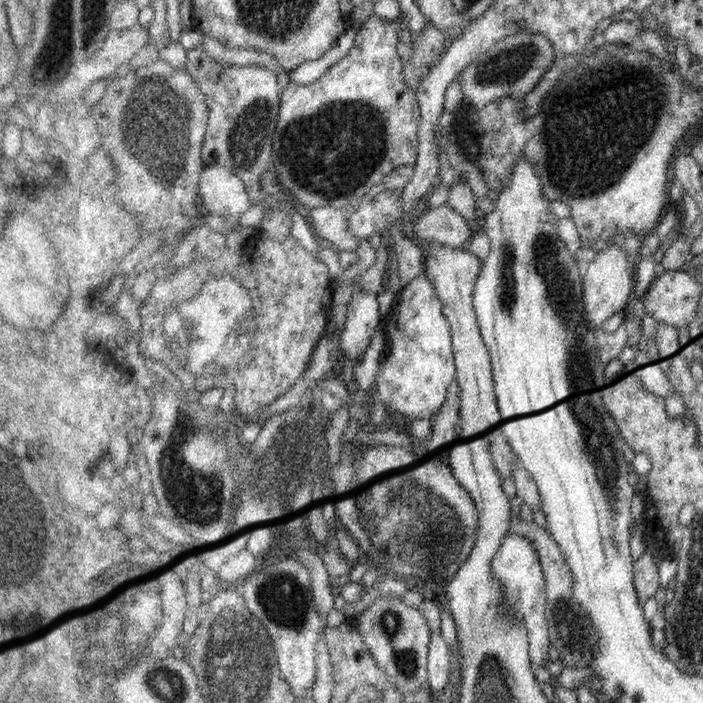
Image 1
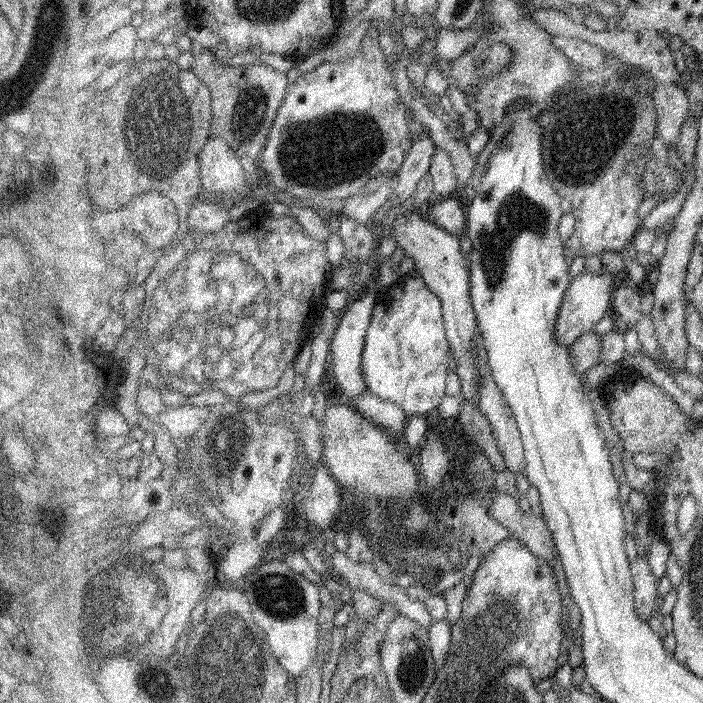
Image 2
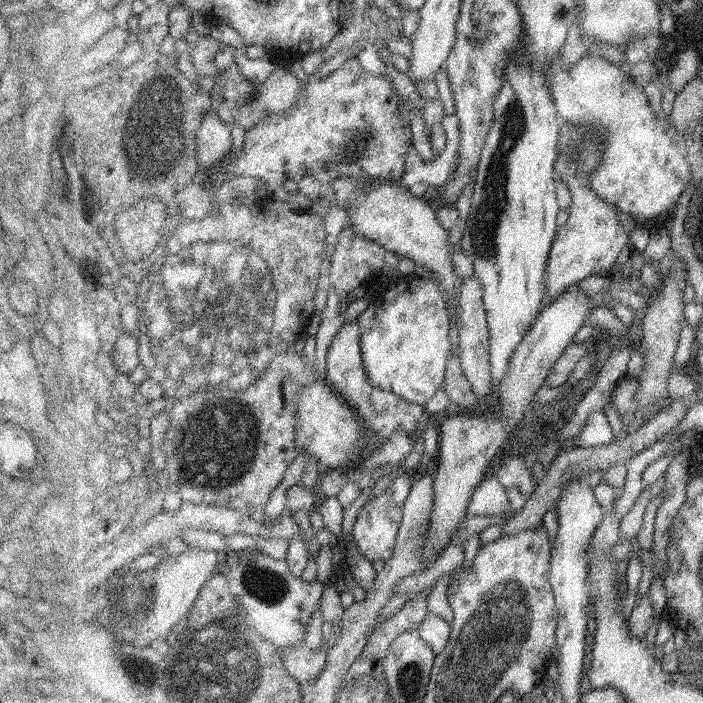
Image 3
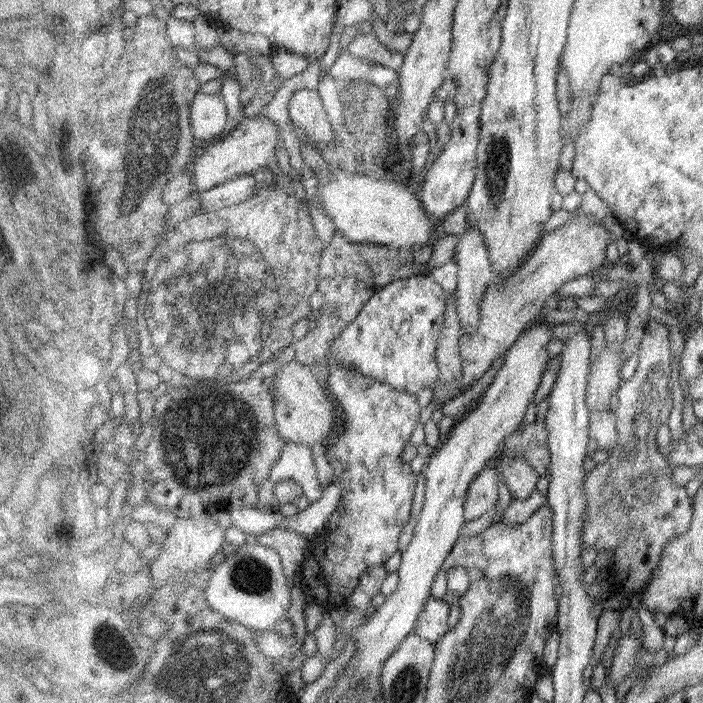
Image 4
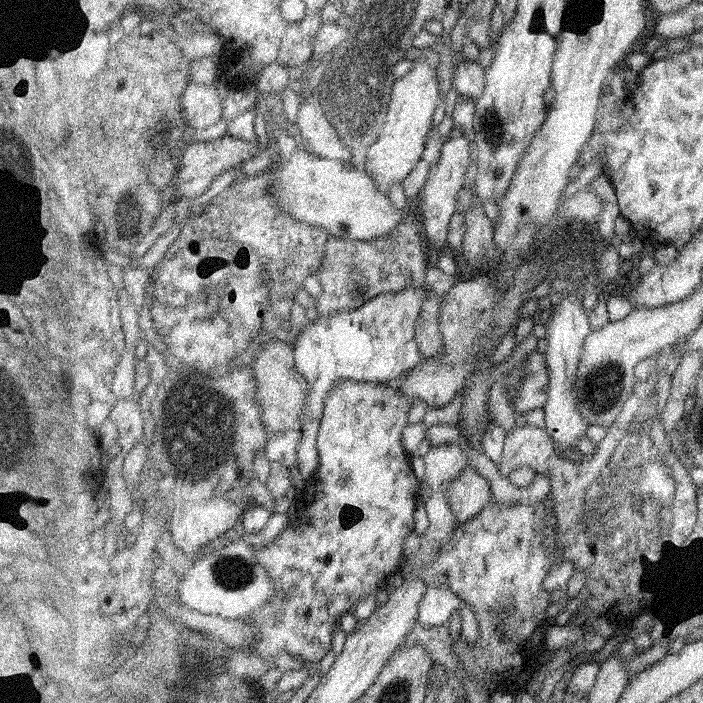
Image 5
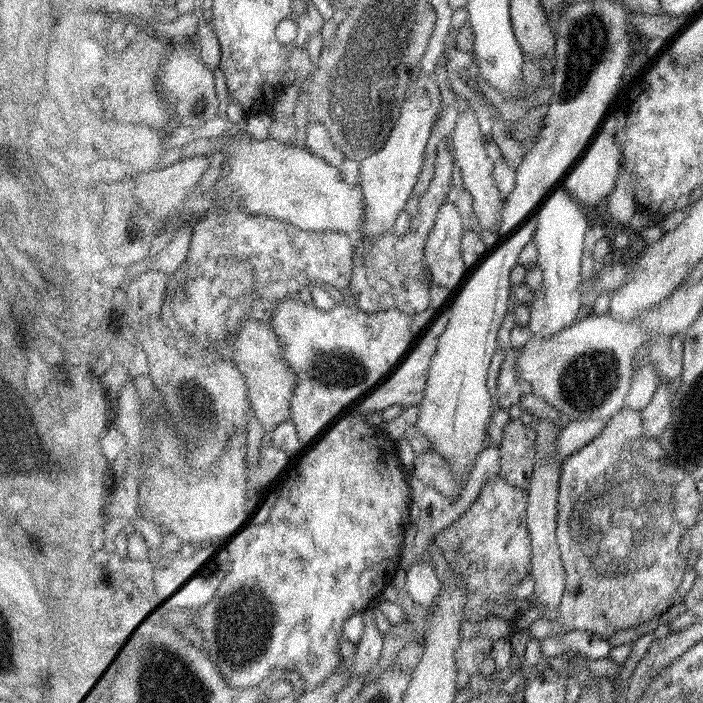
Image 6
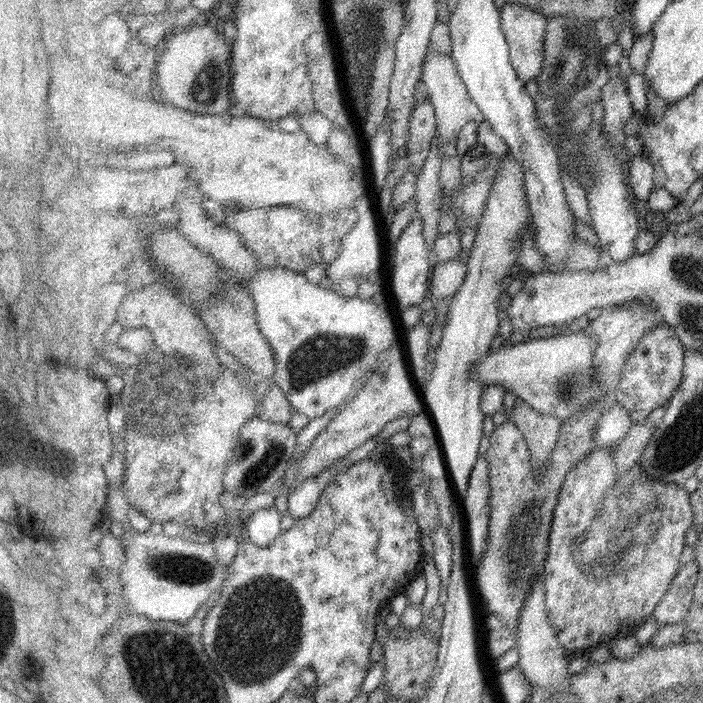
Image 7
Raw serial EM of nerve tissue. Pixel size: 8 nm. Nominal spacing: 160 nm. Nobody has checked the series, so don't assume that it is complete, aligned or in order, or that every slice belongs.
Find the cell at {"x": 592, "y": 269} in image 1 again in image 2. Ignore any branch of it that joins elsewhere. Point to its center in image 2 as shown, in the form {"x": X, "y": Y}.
{"x": 586, "y": 304}

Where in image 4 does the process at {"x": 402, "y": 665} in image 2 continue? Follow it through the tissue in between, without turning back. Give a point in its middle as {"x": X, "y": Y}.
{"x": 406, "y": 676}

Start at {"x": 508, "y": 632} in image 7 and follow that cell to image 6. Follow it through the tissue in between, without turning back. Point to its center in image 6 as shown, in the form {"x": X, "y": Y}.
{"x": 586, "y": 644}

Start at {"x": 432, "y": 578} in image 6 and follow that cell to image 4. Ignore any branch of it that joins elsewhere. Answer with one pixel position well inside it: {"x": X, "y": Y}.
{"x": 434, "y": 625}

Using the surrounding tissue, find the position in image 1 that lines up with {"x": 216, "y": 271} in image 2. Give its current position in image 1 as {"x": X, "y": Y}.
{"x": 218, "y": 274}

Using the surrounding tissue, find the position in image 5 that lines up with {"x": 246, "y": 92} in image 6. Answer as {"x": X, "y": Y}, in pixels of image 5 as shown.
{"x": 243, "y": 89}

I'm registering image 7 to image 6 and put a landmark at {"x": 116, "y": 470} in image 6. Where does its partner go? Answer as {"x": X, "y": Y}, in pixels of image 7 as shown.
{"x": 114, "y": 464}

